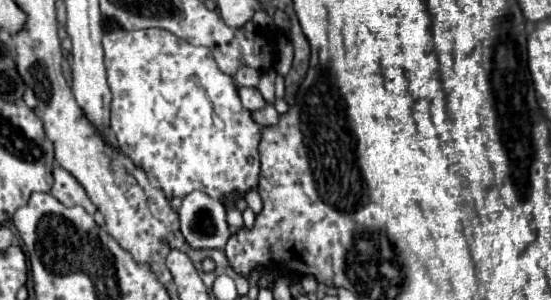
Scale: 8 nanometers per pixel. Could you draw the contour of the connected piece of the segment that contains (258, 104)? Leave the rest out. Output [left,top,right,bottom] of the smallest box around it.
[237,87,265,111]

